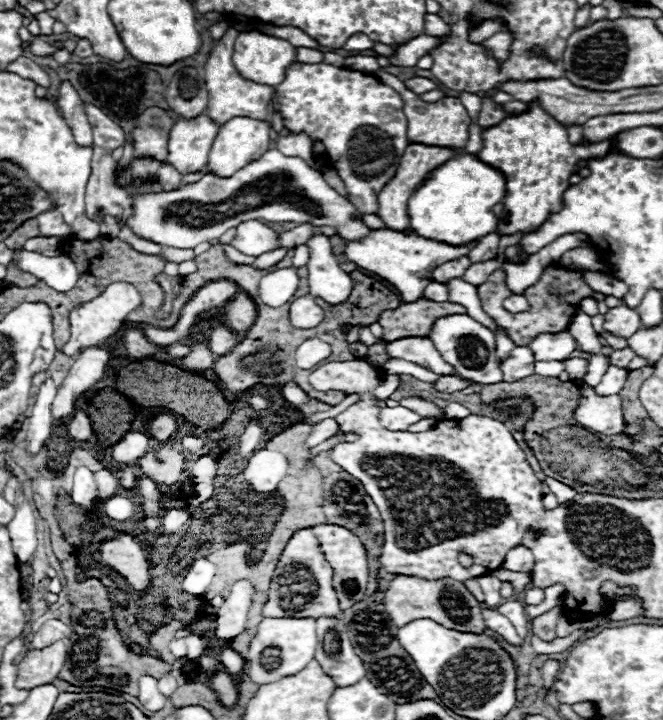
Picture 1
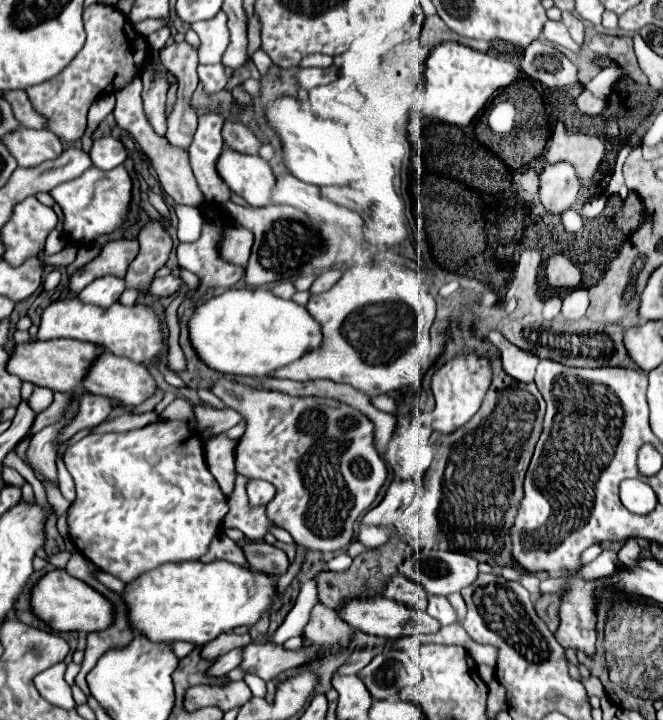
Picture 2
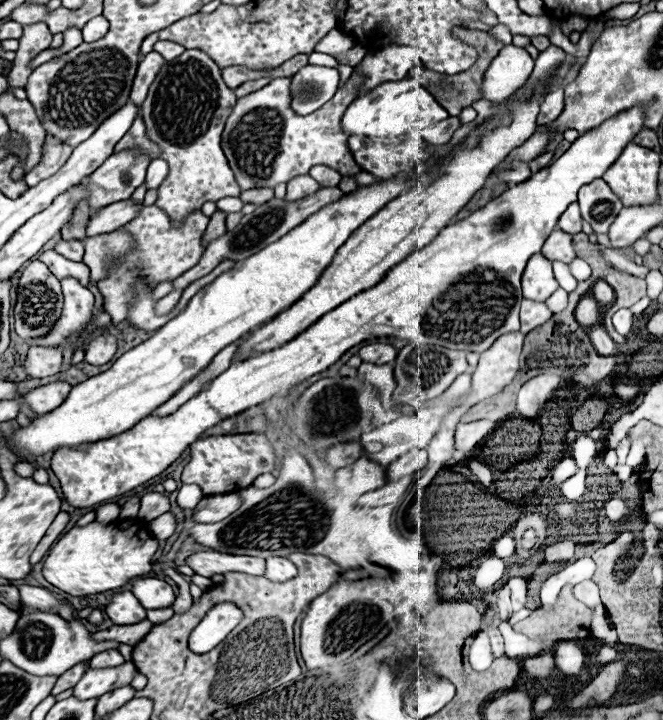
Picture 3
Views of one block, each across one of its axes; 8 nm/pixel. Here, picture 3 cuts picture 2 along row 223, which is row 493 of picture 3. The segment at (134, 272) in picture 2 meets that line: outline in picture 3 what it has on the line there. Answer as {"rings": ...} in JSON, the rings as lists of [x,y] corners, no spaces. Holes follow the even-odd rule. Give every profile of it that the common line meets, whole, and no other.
{"rings":[[[150,492],[150,494],[144,494],[142,500],[140,500],[140,514],[138,514],[138,518],[150,522],[150,520],[166,514],[168,510],[170,510],[170,502],[168,502],[166,494]]]}

